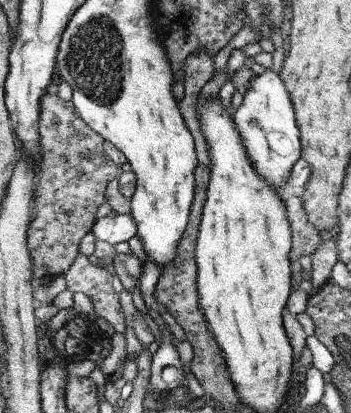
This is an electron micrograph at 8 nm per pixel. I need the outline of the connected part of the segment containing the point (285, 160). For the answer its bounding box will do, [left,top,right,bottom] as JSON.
[233,68,301,190]

